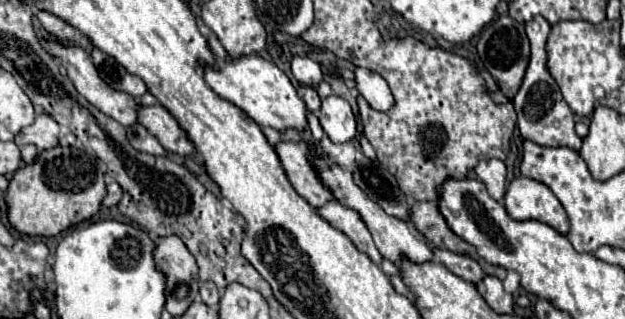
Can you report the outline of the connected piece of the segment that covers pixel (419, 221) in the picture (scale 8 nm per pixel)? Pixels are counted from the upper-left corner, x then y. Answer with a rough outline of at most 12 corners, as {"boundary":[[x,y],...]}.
{"boundary":[[435,201],[413,205],[415,229],[433,245],[473,257],[487,275],[507,271],[457,237]]}

